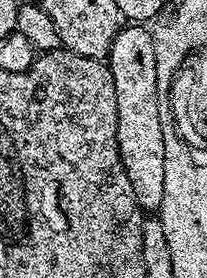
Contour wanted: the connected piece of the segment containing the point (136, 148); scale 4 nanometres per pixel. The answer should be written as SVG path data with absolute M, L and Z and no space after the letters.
M124 25L111 46L109 66L113 73L113 85L117 89L117 145L121 165L125 165L125 177L129 177L129 185L133 185L137 205L145 213L155 213L165 197L165 137L161 133L161 113L157 105L155 36L147 29L143 25Z

